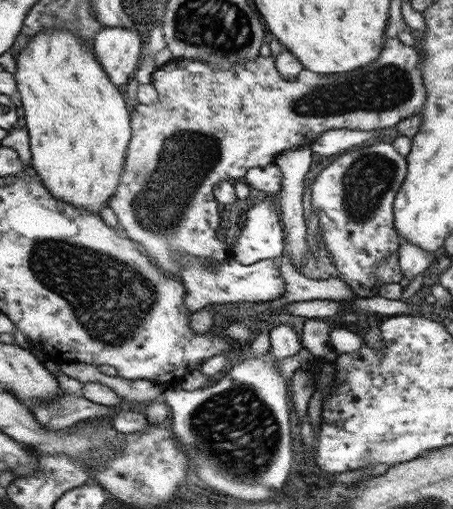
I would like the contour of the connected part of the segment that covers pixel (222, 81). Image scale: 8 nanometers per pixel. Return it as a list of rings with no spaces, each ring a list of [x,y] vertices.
[[[389,38],[383,44],[384,48],[381,55],[371,65],[359,68],[352,72],[345,72],[333,75],[321,75],[303,70],[295,81],[284,80],[276,70],[275,58],[272,56],[257,56],[254,60],[247,60],[244,64],[238,64],[230,70],[218,70],[208,62],[201,60],[172,60],[153,72],[152,86],[157,90],[158,96],[156,104],[136,104],[132,115],[133,138],[128,144],[128,152],[125,154],[125,168],[121,172],[121,183],[118,192],[109,200],[109,208],[116,214],[118,221],[126,230],[126,236],[138,243],[142,249],[151,255],[151,258],[168,271],[175,279],[181,280],[179,274],[179,261],[175,261],[175,254],[189,254],[197,258],[209,260],[209,264],[219,264],[225,262],[231,255],[229,245],[217,237],[217,227],[219,226],[219,214],[222,206],[214,198],[213,188],[219,182],[225,180],[234,181],[235,178],[243,178],[245,173],[253,167],[265,167],[272,165],[275,158],[283,150],[308,146],[315,138],[319,138],[323,132],[347,128],[348,130],[380,130],[388,129],[399,125],[404,119],[421,115],[425,109],[427,92],[422,78],[421,62],[418,47],[409,47],[397,38]]]

